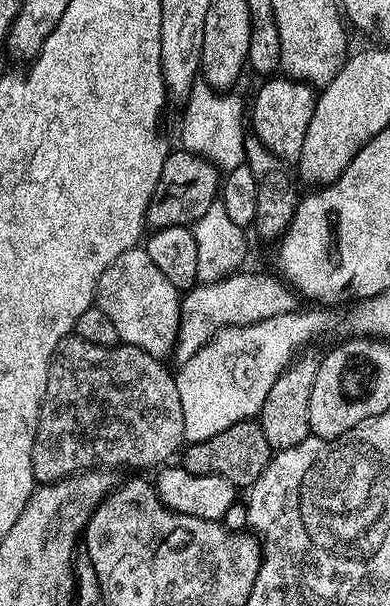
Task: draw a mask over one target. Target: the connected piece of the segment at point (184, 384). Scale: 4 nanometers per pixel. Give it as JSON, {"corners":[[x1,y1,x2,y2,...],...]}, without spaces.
{"corners":[[316,310,320,312,287,312,274,318,259,320,257,324,245,324,234,328,222,328,194,358,183,361,179,365,180,372,175,373,178,386,178,398,182,398,182,422,184,438,188,444,206,442,206,438,214,438,214,434,222,434,226,426,234,426,234,422,242,422,259,417,262,402,266,402,266,394,270,394,270,386,284,373,292,363,294,355,302,344,308,343,314,336,323,332,332,332,341,327,342,316,336,310]]}

